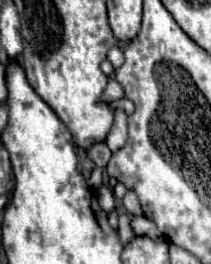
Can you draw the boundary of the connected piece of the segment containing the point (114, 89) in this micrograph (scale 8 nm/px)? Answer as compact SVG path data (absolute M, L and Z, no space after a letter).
M109 80L109 84L107 84L107 88L105 88L105 94L103 94L103 98L107 100L107 102L113 102L113 100L119 100L119 98L123 98L123 88L121 88L121 84L117 82L117 80Z

